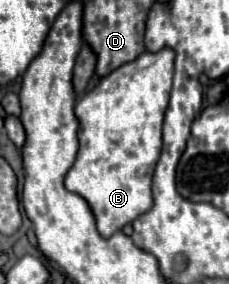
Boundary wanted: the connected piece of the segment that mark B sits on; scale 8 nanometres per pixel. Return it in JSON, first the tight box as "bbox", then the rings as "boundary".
{"bbox":[65,49,175,239],"boundary":[[[163,49],[157,53],[145,51],[143,55],[139,55],[139,59],[125,63],[123,67],[103,77],[75,105],[75,115],[79,119],[79,151],[75,165],[65,175],[65,189],[87,199],[95,215],[97,231],[105,239],[151,209],[151,175],[161,151],[161,127],[171,95],[173,59],[175,53],[171,49]]]}

